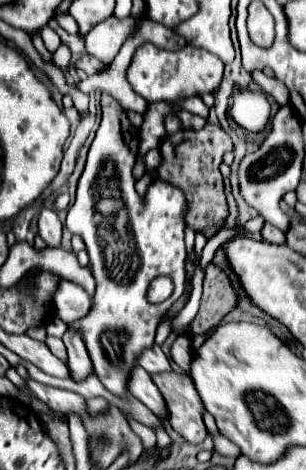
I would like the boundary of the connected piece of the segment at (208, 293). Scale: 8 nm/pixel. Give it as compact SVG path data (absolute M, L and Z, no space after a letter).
M214 262L206 266L204 294L198 316L190 322L190 334L206 334L222 322L222 318L238 306L238 294L226 272L222 272Z

